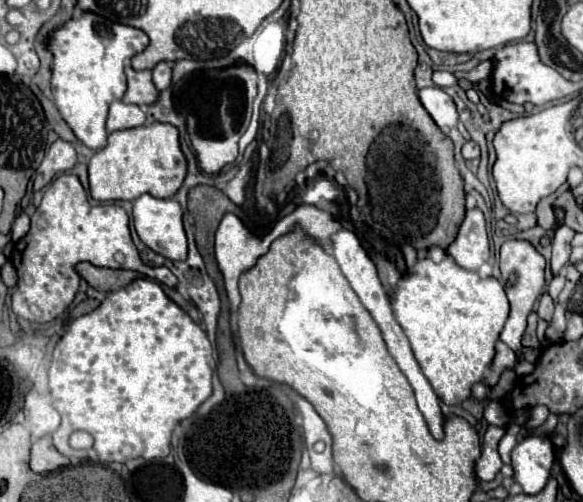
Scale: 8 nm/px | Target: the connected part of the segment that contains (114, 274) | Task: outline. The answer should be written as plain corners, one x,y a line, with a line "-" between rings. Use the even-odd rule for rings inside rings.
82,262
76,266
78,274
96,290
100,292
112,292
112,290
118,290
122,286
128,286
132,280
140,278
138,272
132,272
132,270
112,270
112,268
98,268
98,266
92,266
88,262

